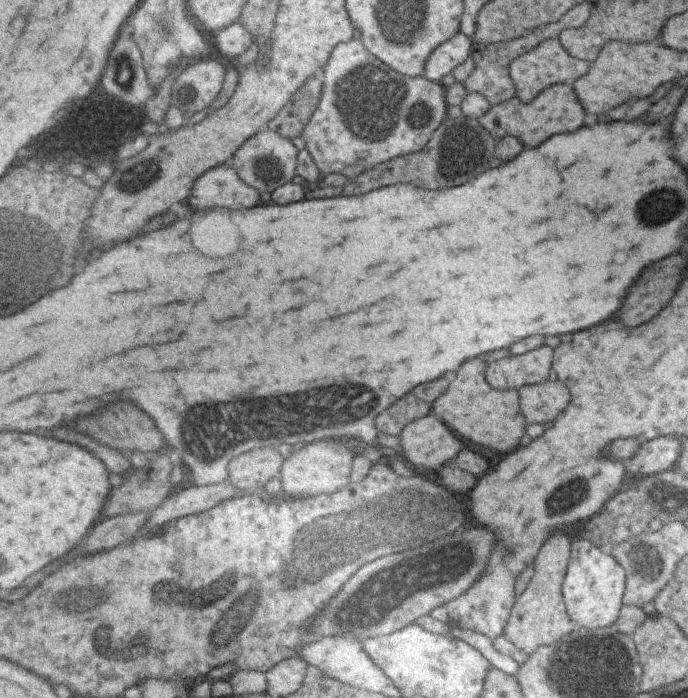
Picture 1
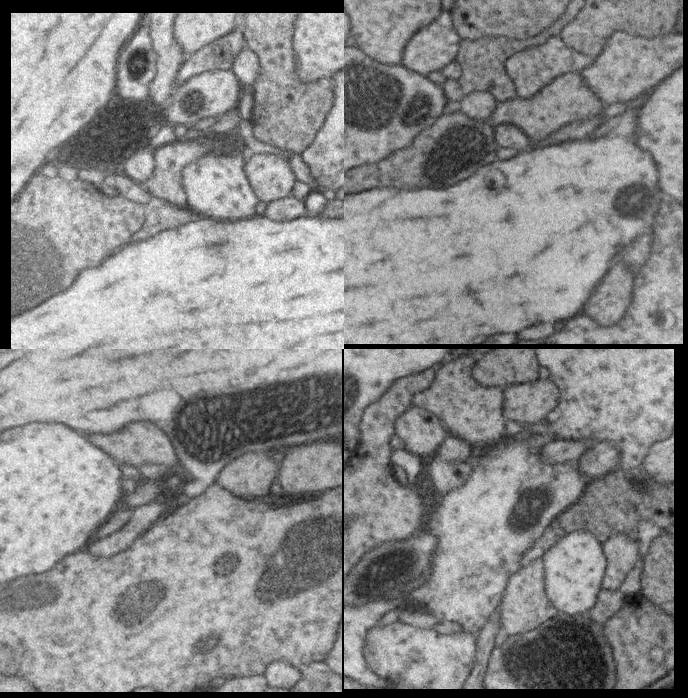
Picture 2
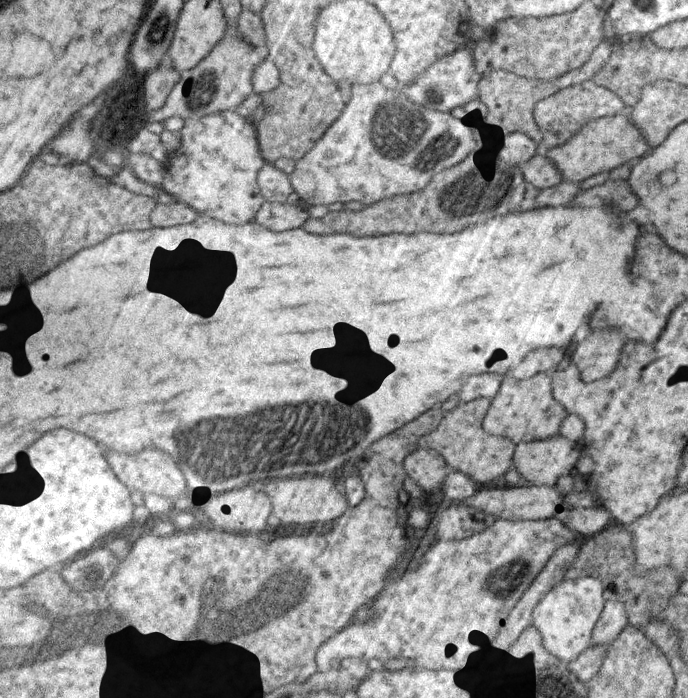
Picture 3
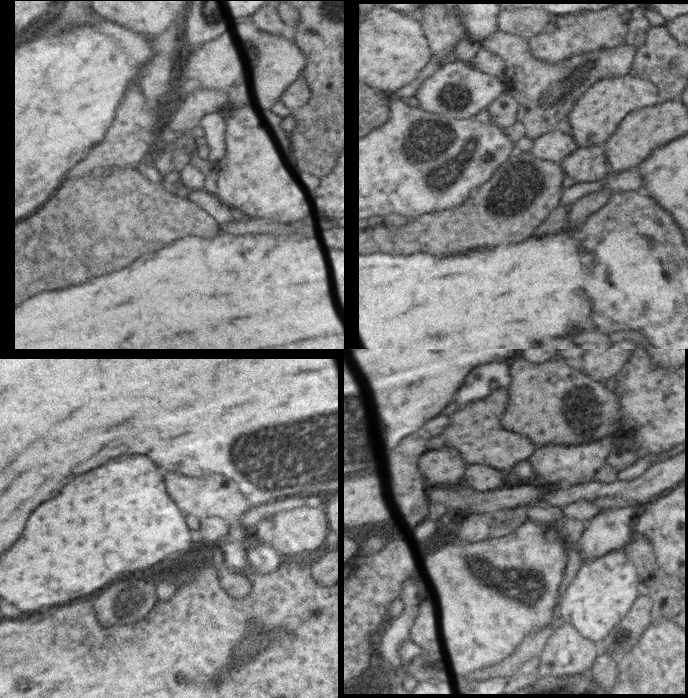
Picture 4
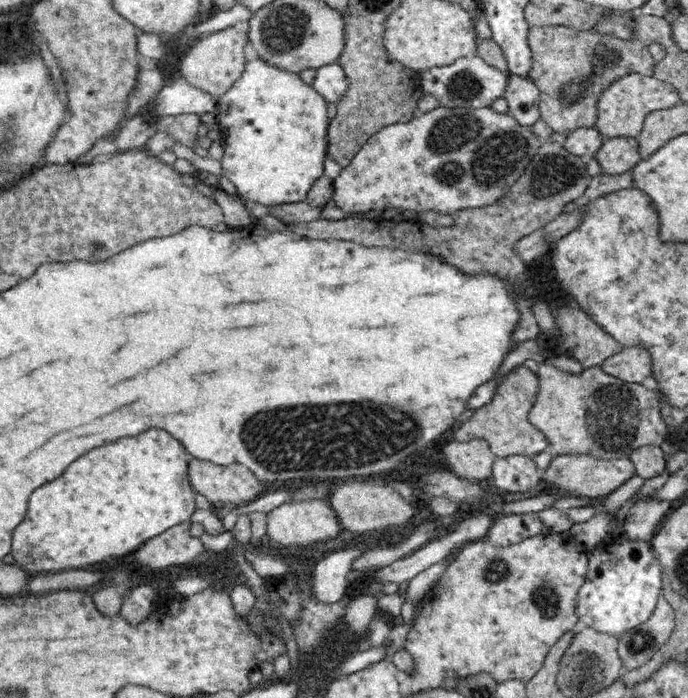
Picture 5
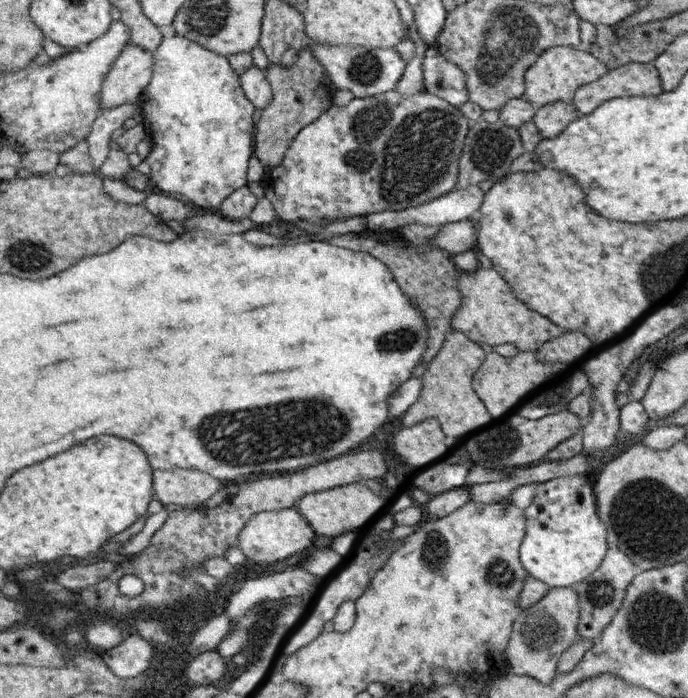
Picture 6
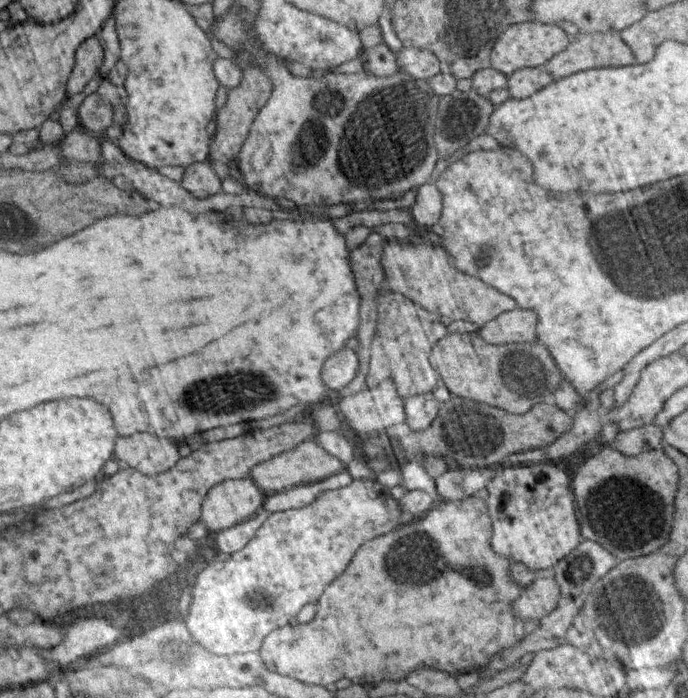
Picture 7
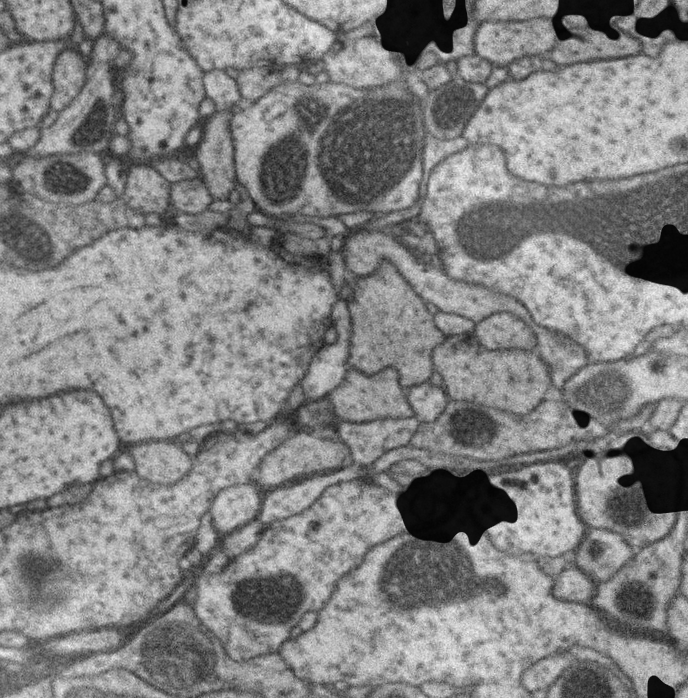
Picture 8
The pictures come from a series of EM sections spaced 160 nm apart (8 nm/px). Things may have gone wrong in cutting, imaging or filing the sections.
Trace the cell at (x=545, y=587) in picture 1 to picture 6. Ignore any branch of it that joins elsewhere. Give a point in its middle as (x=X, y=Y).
(x=540, y=634)

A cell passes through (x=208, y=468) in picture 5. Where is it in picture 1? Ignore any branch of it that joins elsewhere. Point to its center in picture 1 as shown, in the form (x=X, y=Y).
(x=124, y=427)

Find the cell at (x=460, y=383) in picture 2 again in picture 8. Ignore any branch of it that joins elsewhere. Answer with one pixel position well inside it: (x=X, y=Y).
(x=390, y=327)

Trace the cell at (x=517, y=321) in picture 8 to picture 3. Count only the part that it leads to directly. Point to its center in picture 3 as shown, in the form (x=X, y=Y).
(x=597, y=355)

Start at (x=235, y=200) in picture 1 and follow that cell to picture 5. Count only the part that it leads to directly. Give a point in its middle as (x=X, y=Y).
(x=275, y=128)

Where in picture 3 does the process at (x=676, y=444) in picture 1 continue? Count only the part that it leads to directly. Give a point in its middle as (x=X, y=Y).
(x=584, y=523)

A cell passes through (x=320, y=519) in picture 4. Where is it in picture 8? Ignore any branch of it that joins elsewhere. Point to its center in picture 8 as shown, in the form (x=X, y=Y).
(x=237, y=507)

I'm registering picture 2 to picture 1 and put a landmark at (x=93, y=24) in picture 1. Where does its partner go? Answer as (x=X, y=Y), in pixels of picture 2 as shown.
(x=104, y=37)

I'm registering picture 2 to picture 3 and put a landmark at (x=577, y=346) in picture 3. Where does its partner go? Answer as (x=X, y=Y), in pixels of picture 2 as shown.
(x=567, y=300)

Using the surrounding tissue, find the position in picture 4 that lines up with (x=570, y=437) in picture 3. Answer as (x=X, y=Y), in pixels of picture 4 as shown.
(x=597, y=427)

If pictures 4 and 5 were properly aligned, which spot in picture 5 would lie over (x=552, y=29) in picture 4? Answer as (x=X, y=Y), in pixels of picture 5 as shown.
(x=578, y=25)

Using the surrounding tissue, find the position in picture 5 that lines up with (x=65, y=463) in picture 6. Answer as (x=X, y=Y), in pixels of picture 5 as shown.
(x=112, y=452)

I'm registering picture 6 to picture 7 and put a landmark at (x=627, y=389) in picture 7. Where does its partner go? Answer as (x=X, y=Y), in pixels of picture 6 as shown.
(x=649, y=391)

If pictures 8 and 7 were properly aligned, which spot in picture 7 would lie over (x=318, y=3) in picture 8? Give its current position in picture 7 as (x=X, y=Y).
(x=331, y=4)

